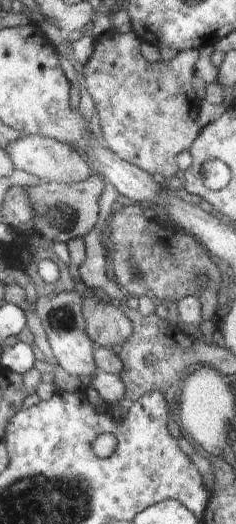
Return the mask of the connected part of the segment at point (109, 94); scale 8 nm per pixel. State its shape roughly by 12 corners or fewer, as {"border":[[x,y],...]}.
{"border":[[133,30],[83,66],[107,149],[178,181],[202,128],[200,50],[141,56]]}

